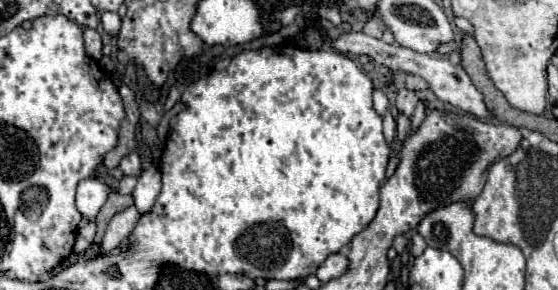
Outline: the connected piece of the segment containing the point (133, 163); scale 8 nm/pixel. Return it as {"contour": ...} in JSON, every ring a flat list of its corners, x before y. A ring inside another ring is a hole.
{"contour":[[133,150,133,152,129,152,123,160,121,160,121,164,119,164,119,168,123,170,123,174,131,174,131,176,139,176,141,174,141,162,139,162,139,154]]}

